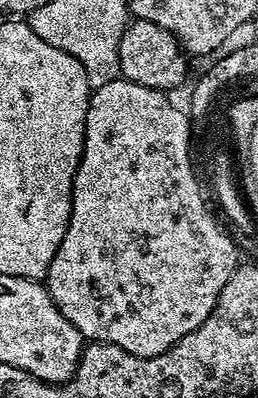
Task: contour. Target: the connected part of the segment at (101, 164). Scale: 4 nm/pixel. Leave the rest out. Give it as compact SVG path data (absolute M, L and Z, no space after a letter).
M118 77L111 80L107 84L96 87L89 95L89 107L87 108L87 124L85 125L85 147L83 148L83 156L79 168L75 172L75 180L73 181L73 203L71 204L71 216L67 224L67 232L63 232L63 244L59 244L59 252L55 252L55 260L51 260L51 268L45 275L43 282L49 291L51 300L59 308L59 312L63 314L65 319L81 333L82 339L89 342L106 342L113 344L123 350L129 352L131 356L139 356L140 358L154 358L163 352L167 352L179 340L183 340L183 336L187 336L187 332L195 332L195 328L199 328L199 324L203 324L203 320L207 320L207 316L211 316L211 308L215 308L215 304L219 300L219 292L223 292L223 284L227 284L227 280L231 280L231 276L236 272L239 265L237 259L237 246L233 243L233 238L213 219L213 214L209 211L209 206L205 203L205 198L201 195L201 186L197 183L197 174L193 171L193 158L189 155L189 142L191 146L191 127L190 117L184 109L180 110L175 103L172 102L170 95L163 90L155 88L147 88L143 84L135 84L131 80Z

